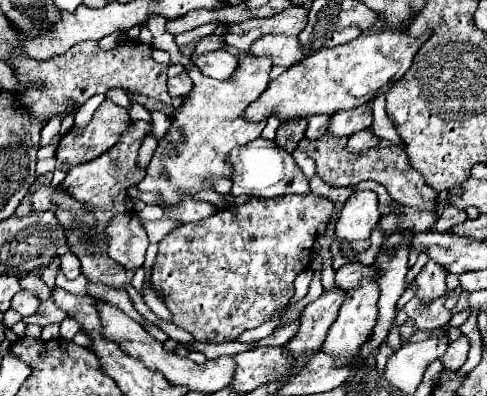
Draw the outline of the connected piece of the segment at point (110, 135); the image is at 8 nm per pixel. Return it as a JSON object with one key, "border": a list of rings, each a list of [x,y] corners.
{"border":[[[106,97],[106,99],[102,101],[102,105],[94,111],[92,121],[88,123],[88,127],[86,127],[80,135],[72,129],[72,131],[68,131],[68,133],[62,137],[62,141],[60,141],[58,149],[56,149],[56,169],[68,173],[72,167],[76,167],[76,165],[80,165],[80,163],[88,163],[88,161],[100,157],[100,155],[104,155],[108,149],[112,149],[112,147],[118,143],[118,139],[122,137],[122,133],[124,133],[130,125],[132,125],[132,119],[130,119],[128,111],[126,111],[124,107],[112,103],[112,101]]]}

